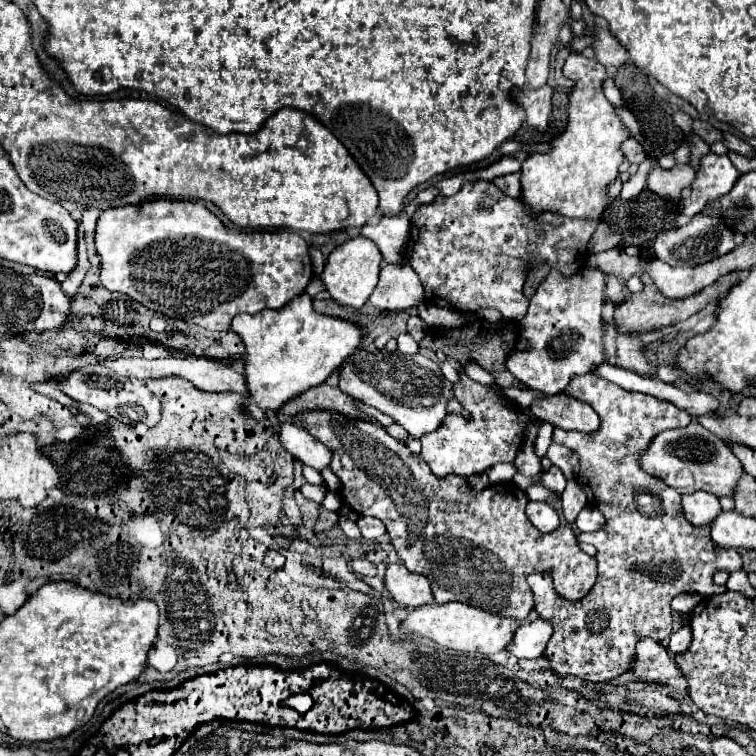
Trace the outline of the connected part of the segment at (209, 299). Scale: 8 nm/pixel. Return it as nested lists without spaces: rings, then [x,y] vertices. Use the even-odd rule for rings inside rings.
[[[152,199],[140,207],[106,209],[96,223],[94,243],[102,267],[100,281],[108,291],[124,293],[152,311],[200,325],[210,333],[230,331],[230,323],[238,313],[260,313],[264,309],[284,307],[304,293],[314,275],[308,245],[298,233],[228,229],[200,201]]]

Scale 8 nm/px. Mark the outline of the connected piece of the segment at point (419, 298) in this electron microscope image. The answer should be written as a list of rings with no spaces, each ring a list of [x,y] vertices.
[[[406,263],[384,265],[380,271],[380,283],[370,295],[370,303],[382,311],[402,311],[416,307],[424,301],[422,283],[416,271]]]

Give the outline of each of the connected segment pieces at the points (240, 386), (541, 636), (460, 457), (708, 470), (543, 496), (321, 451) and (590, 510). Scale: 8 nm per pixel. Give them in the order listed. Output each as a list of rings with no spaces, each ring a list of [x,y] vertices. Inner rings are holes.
[[[166,357],[166,359],[110,359],[110,361],[102,361],[106,365],[110,365],[114,369],[114,373],[124,375],[124,377],[136,377],[136,379],[150,379],[150,377],[168,377],[168,375],[176,375],[176,377],[184,377],[190,379],[196,387],[204,389],[204,391],[236,391],[244,397],[248,397],[248,387],[246,387],[246,377],[238,371],[234,371],[232,367],[216,367],[212,361],[208,359],[184,359],[184,357]]]
[[[538,617],[536,621],[516,629],[514,645],[510,645],[508,651],[522,659],[536,659],[544,655],[550,637],[552,637],[552,623],[548,619]]]
[[[466,369],[460,371],[460,381],[454,383],[456,401],[468,411],[470,417],[460,413],[448,413],[436,431],[430,431],[420,437],[422,451],[420,457],[430,465],[434,475],[480,475],[492,469],[496,463],[512,463],[516,453],[524,443],[524,425],[522,411],[518,411],[502,389],[482,385],[466,375]]]
[[[692,421],[682,429],[666,429],[658,433],[640,457],[640,467],[650,477],[664,481],[668,487],[674,487],[680,493],[704,489],[714,493],[716,497],[732,495],[736,481],[742,475],[742,463],[736,459],[736,455],[732,455],[728,445],[700,427],[698,421]]]
[[[532,485],[532,487],[528,487],[526,489],[526,495],[528,495],[528,499],[532,499],[532,501],[546,501],[546,499],[558,499],[560,495],[556,495],[554,491],[548,491],[546,487],[542,487],[542,485]]]
[[[282,421],[278,423],[278,437],[286,451],[290,451],[298,461],[302,461],[308,467],[314,467],[316,471],[322,471],[330,463],[330,451],[320,443],[316,437],[312,437],[306,429],[296,427],[294,423]]]
[[[586,505],[578,513],[578,523],[576,525],[578,525],[580,531],[600,531],[604,527],[604,515],[594,505]]]

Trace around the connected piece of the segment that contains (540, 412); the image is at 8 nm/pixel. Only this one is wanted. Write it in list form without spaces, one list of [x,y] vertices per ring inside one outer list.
[[[564,393],[534,401],[530,411],[538,419],[542,419],[554,427],[560,427],[564,431],[596,433],[600,429],[598,413],[588,403],[566,397]]]

